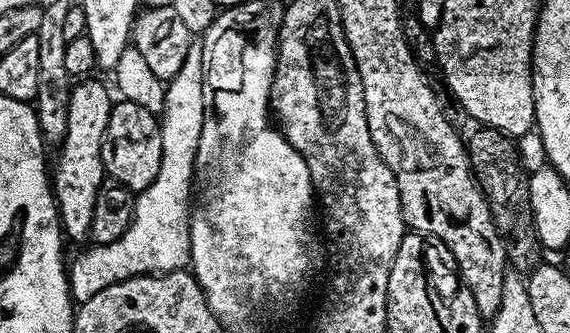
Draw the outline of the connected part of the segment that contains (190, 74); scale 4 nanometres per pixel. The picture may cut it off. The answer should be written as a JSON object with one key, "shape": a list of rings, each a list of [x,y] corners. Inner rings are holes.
{"shape":[[[190,45],[187,52],[187,60],[183,62],[183,68],[179,70],[176,76],[168,79],[165,90],[165,111],[160,111],[159,121],[161,124],[161,159],[159,160],[159,172],[155,176],[155,180],[151,180],[151,184],[136,195],[133,204],[133,219],[129,222],[129,226],[123,231],[118,238],[111,244],[90,245],[90,250],[85,250],[77,259],[72,259],[71,265],[68,267],[69,276],[69,292],[73,295],[74,303],[80,304],[91,300],[91,296],[95,296],[95,292],[103,292],[103,288],[107,288],[116,282],[122,282],[128,278],[137,278],[141,274],[166,274],[172,270],[183,270],[190,265],[189,261],[189,215],[191,213],[191,191],[195,186],[195,167],[197,165],[197,149],[199,148],[199,132],[203,132],[203,116],[205,115],[205,105],[203,104],[203,84],[205,77],[203,76],[203,52],[200,45]]]}

